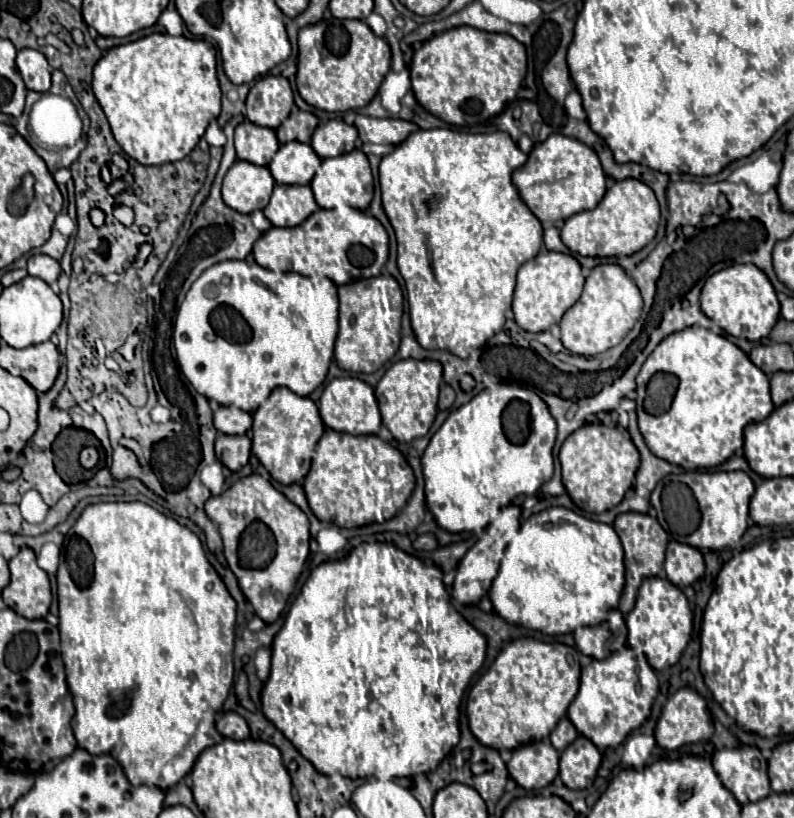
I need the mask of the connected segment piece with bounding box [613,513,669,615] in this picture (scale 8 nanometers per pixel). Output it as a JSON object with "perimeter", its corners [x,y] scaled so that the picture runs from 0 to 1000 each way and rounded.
{"perimeter":[[[785,627],[785,630],[780,630],[772,639],[772,647],[777,649],[777,654],[785,664],[785,671],[787,671],[787,693],[790,693],[787,708],[790,708],[790,713],[787,713],[787,720],[785,720],[785,727],[782,727],[782,735],[780,735],[780,744],[782,744],[785,752],[790,752],[800,740],[807,710],[815,708],[815,705],[827,705],[827,703],[835,700],[835,686],[838,686],[838,671],[840,671],[843,654],[832,647],[827,634],[822,634],[817,630],[810,630],[810,627]]]}

